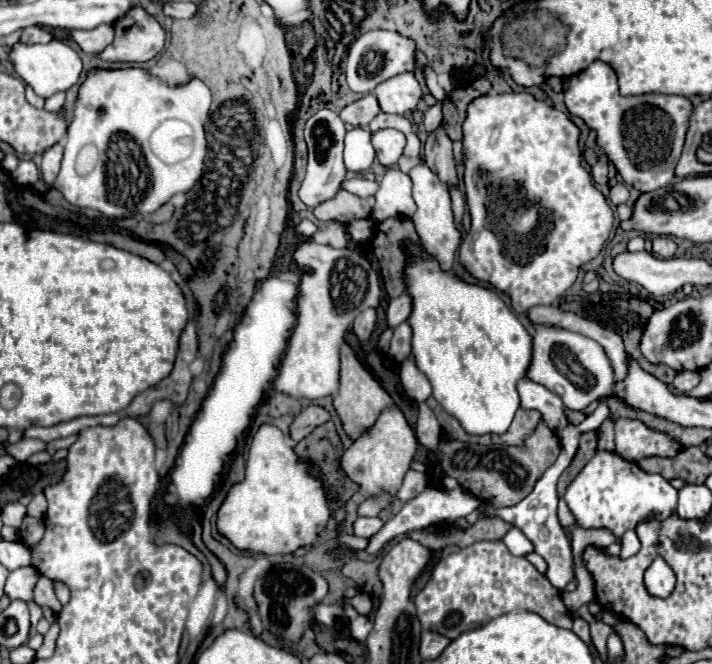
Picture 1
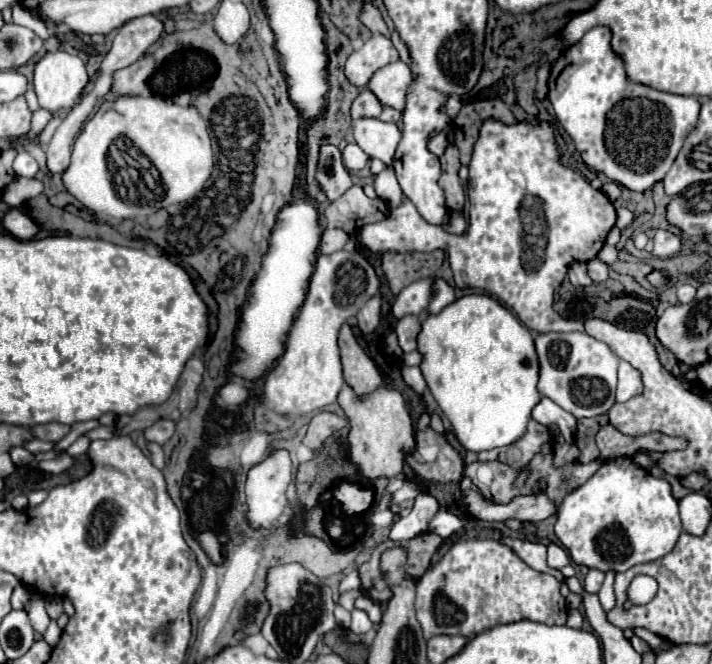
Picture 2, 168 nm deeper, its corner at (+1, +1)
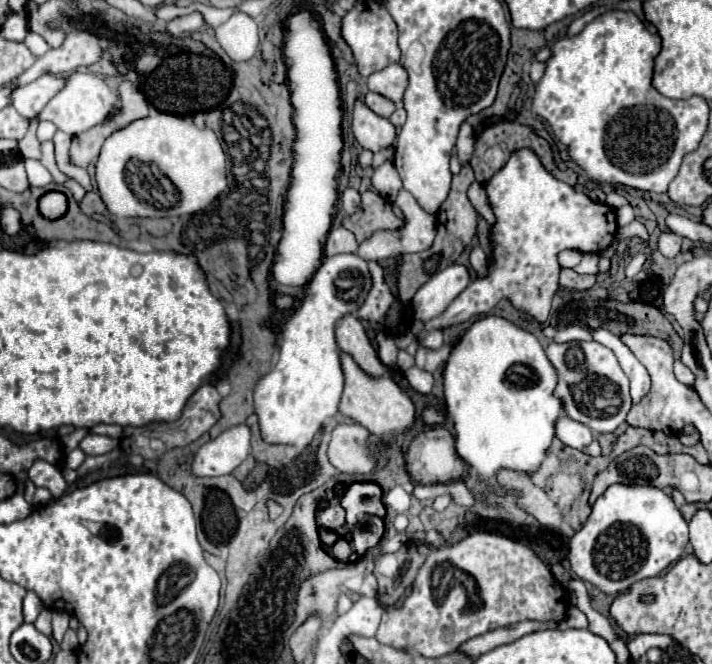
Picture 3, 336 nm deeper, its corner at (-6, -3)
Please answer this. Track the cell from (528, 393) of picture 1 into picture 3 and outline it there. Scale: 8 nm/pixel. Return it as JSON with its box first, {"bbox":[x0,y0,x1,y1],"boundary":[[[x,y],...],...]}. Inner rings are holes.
{"bbox":[556,418,592,450],"boundary":[[[560,418],[556,422],[556,438],[562,440],[566,446],[570,448],[576,448],[576,450],[584,450],[590,446],[592,442],[592,432],[588,426],[576,422],[576,420],[570,420],[570,418]]]}

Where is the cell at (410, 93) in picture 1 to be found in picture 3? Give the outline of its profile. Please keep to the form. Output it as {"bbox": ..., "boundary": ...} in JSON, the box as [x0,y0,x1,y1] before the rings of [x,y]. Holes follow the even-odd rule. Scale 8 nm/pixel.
{"bbox":[368,64,408,104],"boundary":[[[390,64],[368,76],[370,92],[382,94],[388,100],[392,100],[394,104],[402,102],[406,86],[408,86],[408,74],[400,64]]]}

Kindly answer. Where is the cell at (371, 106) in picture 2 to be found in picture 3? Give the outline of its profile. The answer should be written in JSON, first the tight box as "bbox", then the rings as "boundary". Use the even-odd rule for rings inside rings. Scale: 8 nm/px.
{"bbox":[364,92,396,118],"boundary":[[[368,92],[368,94],[364,96],[364,102],[366,102],[366,106],[368,106],[372,112],[376,112],[378,116],[384,116],[384,118],[388,118],[388,116],[396,110],[394,102],[390,102],[388,98],[384,98],[384,96],[376,94],[376,92]]]}

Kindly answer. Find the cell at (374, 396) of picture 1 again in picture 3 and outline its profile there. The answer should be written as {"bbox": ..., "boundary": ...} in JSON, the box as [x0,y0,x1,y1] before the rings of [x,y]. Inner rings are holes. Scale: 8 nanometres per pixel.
{"bbox":[336,314,386,376],"boundary":[[[346,314],[338,320],[336,342],[338,342],[338,348],[342,352],[348,352],[366,374],[370,374],[370,376],[384,374],[386,366],[380,362],[376,350],[372,348],[362,322],[358,318],[354,318],[352,314]]]}

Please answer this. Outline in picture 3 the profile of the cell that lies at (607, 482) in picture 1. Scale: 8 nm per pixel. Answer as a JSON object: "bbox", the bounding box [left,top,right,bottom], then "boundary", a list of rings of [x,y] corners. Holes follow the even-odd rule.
{"bbox":[568,484,688,596],"boundary":[[[614,484],[592,504],[592,514],[584,528],[570,538],[568,562],[576,578],[590,582],[608,596],[616,596],[634,582],[658,576],[672,562],[680,560],[686,544],[688,524],[664,490]]]}

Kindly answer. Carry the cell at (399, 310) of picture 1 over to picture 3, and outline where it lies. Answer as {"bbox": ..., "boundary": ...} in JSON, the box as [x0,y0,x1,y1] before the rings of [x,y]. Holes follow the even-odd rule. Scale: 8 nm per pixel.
{"bbox":[412,264,470,322],"boundary":[[[452,264],[446,270],[434,274],[412,298],[414,316],[420,322],[428,322],[440,316],[446,306],[470,284],[470,272],[462,264]]]}

